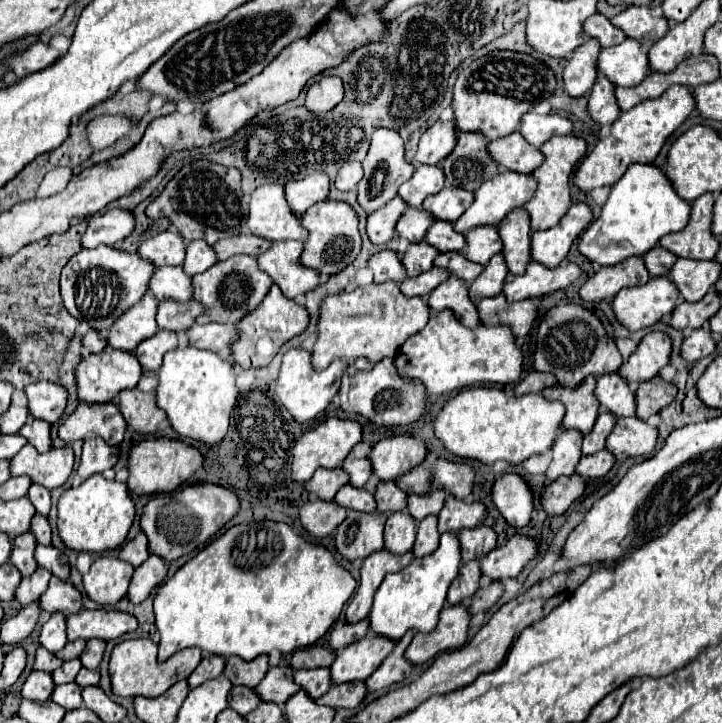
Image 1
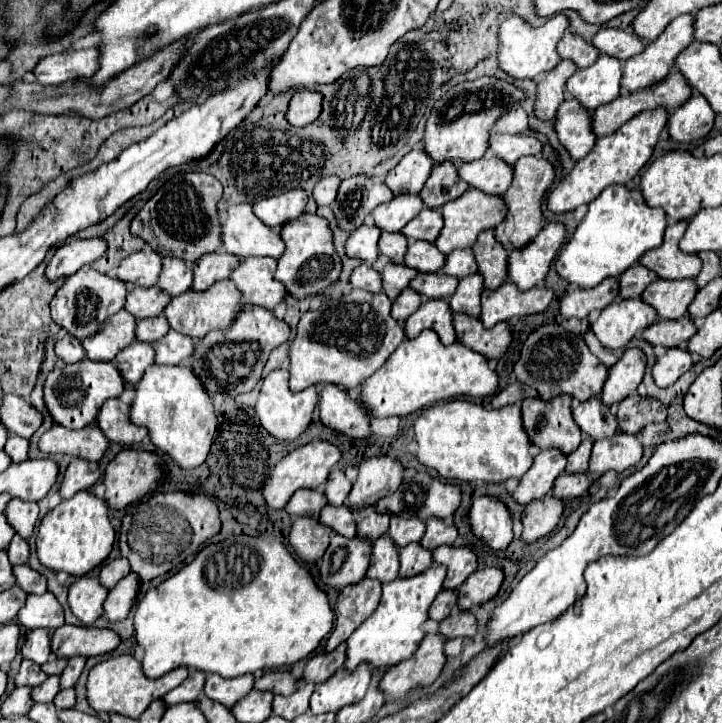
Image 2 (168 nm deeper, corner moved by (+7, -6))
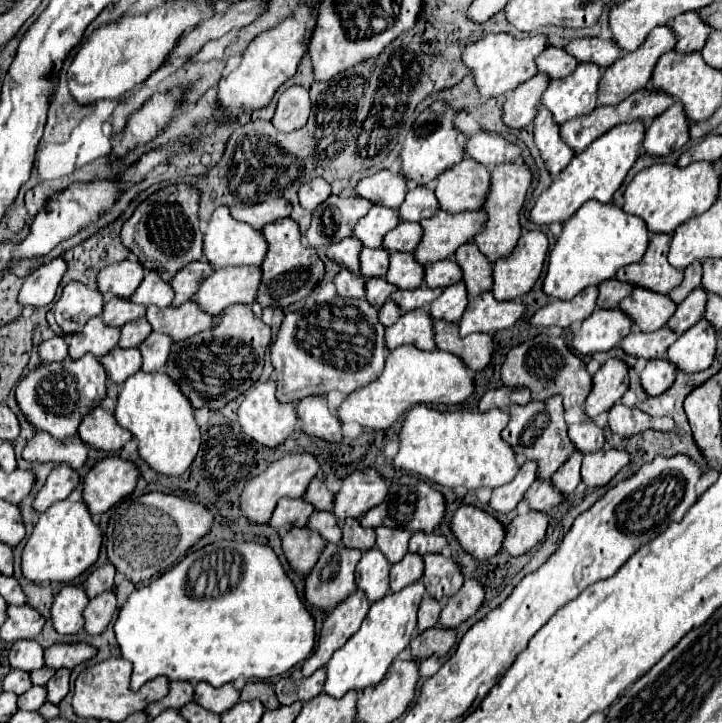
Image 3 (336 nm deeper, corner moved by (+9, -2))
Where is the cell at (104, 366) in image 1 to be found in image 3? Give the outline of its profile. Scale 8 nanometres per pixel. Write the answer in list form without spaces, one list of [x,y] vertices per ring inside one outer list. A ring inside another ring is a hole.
[[[85,354],[79,360],[63,360],[43,364],[29,372],[17,386],[17,402],[35,426],[35,430],[45,430],[55,438],[69,438],[77,434],[81,420],[107,396],[107,372],[93,354]]]

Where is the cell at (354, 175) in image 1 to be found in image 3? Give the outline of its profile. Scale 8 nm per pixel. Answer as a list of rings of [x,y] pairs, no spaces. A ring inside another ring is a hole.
[[[313,178],[305,186],[299,188],[299,202],[307,210],[315,210],[325,198],[331,194],[331,184],[323,178]]]

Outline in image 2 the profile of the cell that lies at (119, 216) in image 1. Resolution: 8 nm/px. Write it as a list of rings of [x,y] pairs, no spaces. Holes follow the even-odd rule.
[[[101,238],[71,240],[69,244],[57,248],[57,252],[53,254],[51,262],[45,268],[45,276],[49,282],[67,278],[67,276],[75,274],[77,270],[95,262],[105,252],[107,252],[107,244]]]

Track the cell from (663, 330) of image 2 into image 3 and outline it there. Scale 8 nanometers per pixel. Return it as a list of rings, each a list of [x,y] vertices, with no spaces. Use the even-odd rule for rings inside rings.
[[[665,326],[665,330],[657,332],[641,332],[637,328],[631,330],[631,334],[619,344],[627,354],[633,354],[637,358],[665,358],[667,348],[677,340],[677,334]]]

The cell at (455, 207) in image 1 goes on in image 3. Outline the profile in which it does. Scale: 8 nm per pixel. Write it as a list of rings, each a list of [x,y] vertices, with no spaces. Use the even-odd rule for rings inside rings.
[[[401,222],[397,228],[393,228],[389,234],[385,234],[383,248],[387,250],[401,250],[401,252],[413,252],[417,244],[421,242],[421,224],[419,222]]]

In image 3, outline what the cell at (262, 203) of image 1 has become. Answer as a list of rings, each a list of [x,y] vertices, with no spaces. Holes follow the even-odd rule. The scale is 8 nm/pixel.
[[[219,206],[213,212],[213,216],[209,220],[209,228],[203,238],[203,252],[215,268],[241,266],[241,264],[261,264],[265,260],[267,250],[269,250],[269,244],[265,242],[265,236],[261,234],[261,230],[255,230],[247,222],[235,220],[229,212],[229,206]]]

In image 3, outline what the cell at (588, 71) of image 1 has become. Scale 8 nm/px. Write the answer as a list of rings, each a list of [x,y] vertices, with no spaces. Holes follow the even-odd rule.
[[[537,74],[531,80],[519,84],[513,92],[507,94],[507,102],[503,106],[503,120],[513,128],[527,128],[533,124],[537,116],[537,106],[541,104],[541,94],[549,86],[547,74]]]

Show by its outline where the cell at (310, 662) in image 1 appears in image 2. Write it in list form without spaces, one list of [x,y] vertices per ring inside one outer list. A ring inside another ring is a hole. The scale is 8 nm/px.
[[[265,672],[259,680],[255,680],[253,688],[257,690],[271,690],[273,694],[281,694],[281,696],[287,696],[287,694],[293,694],[297,690],[297,678],[291,676],[289,672]]]

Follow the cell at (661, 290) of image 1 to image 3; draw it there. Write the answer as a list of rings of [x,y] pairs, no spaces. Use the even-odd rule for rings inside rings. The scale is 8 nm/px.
[[[619,308],[595,310],[585,318],[573,336],[579,354],[595,354],[615,348],[633,328],[633,320]]]

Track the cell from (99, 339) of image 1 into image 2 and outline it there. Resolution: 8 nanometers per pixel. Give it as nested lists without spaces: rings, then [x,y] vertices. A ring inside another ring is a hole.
[[[63,336],[55,342],[55,354],[59,360],[67,362],[67,364],[73,364],[73,362],[79,362],[85,358],[85,350],[81,346],[81,342],[73,336]]]

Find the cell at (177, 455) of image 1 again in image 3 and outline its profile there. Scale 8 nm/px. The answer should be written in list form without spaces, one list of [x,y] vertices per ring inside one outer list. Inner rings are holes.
[[[119,456],[99,460],[83,482],[83,500],[93,516],[107,512],[121,498],[129,496],[141,478],[141,470]]]

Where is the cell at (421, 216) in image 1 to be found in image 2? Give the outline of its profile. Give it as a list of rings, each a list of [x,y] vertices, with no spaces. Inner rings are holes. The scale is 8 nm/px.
[[[387,232],[381,234],[379,254],[387,256],[395,264],[401,264],[405,252],[407,252],[407,238],[403,234],[387,234]]]

